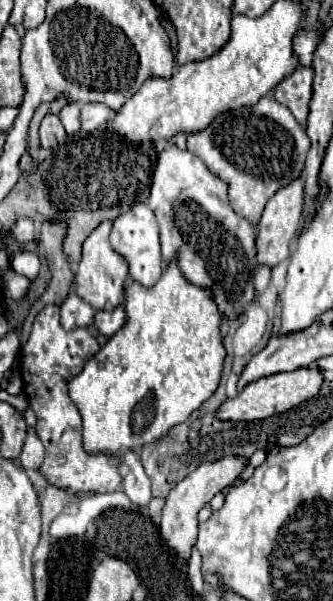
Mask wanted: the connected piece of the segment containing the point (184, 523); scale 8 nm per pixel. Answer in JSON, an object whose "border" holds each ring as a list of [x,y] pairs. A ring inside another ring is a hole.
{"border":[[[226,456],[226,458],[222,458],[218,462],[212,462],[212,464],[202,464],[190,476],[186,476],[182,482],[178,482],[176,488],[168,494],[164,510],[162,510],[158,532],[160,532],[162,540],[166,542],[166,546],[182,562],[182,568],[180,568],[182,574],[188,572],[190,552],[192,552],[192,546],[196,544],[196,536],[198,536],[198,510],[202,510],[202,506],[206,506],[218,492],[228,488],[240,476],[244,466],[246,466],[244,458],[232,458],[232,456]]]}

